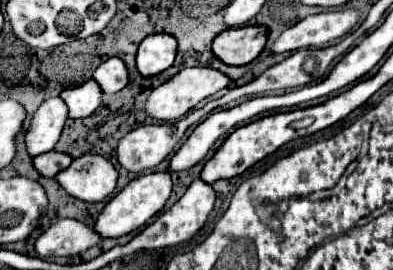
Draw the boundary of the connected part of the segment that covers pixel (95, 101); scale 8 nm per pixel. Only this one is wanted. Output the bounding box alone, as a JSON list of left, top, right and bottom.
[60,79,102,119]

